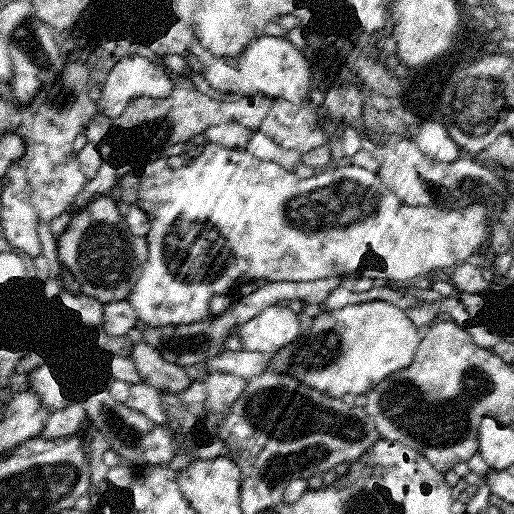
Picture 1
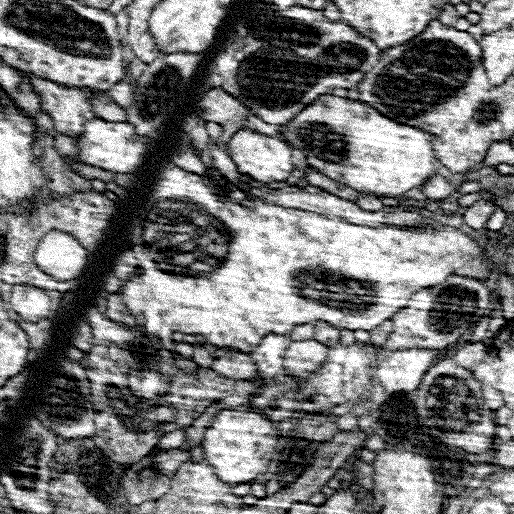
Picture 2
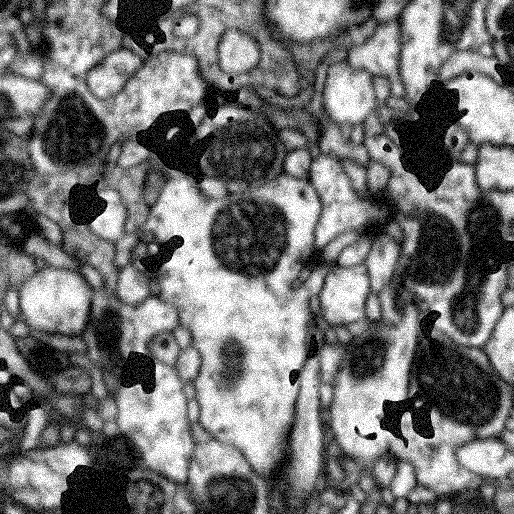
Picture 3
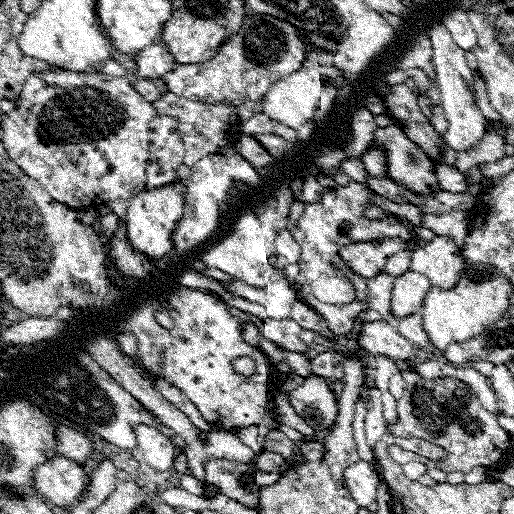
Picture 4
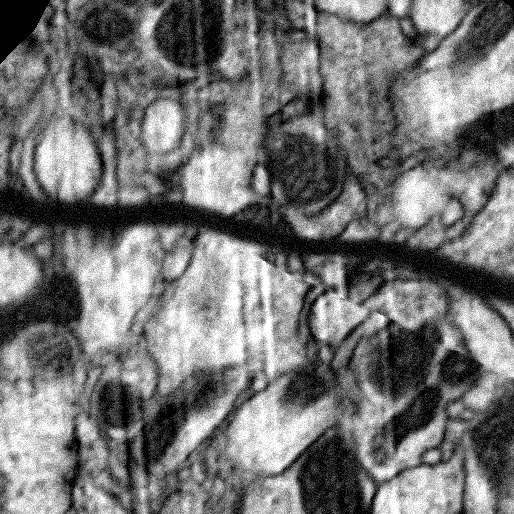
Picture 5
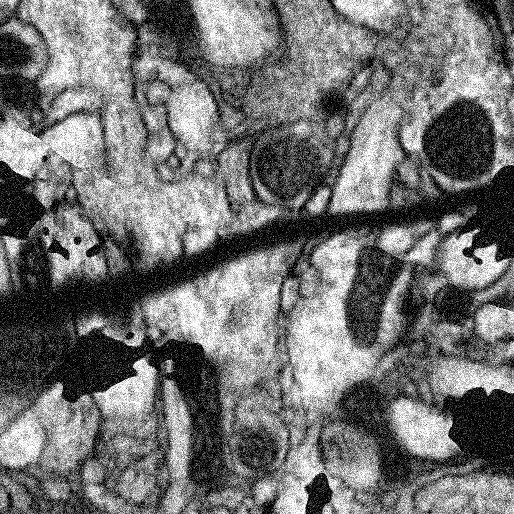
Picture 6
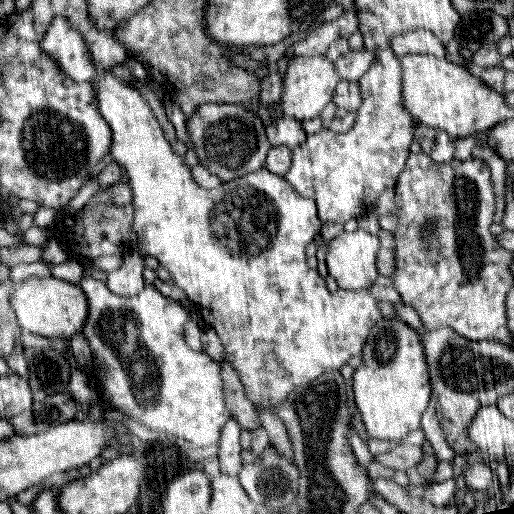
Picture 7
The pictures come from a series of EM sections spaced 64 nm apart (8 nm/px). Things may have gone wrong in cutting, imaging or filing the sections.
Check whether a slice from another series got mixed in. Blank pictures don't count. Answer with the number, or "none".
4

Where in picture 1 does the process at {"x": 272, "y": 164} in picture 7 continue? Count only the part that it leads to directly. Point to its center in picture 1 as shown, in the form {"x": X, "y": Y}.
{"x": 120, "y": 317}

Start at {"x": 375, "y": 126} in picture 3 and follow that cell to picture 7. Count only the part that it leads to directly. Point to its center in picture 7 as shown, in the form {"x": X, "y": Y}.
{"x": 352, "y": 66}

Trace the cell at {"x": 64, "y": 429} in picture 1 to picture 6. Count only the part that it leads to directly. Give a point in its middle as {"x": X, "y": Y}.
{"x": 156, "y": 92}

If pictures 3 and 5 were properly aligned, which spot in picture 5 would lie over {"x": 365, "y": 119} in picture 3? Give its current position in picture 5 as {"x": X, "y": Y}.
{"x": 420, "y": 228}

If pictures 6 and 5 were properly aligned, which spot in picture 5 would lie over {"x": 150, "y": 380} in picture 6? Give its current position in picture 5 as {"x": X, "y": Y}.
{"x": 235, "y": 423}

